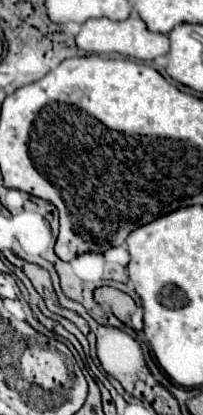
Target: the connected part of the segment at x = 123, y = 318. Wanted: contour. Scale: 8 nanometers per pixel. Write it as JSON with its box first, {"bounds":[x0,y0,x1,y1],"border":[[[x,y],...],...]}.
{"bounds":[94,286,136,324],"border":[[[102,286],[102,288],[98,288],[98,290],[94,292],[94,298],[96,298],[98,304],[110,306],[112,312],[114,312],[114,316],[116,316],[120,322],[130,324],[132,312],[136,310],[136,304],[134,304],[134,300],[132,300],[128,294],[120,292],[120,290],[116,290],[116,288],[110,288],[110,286]]]}

